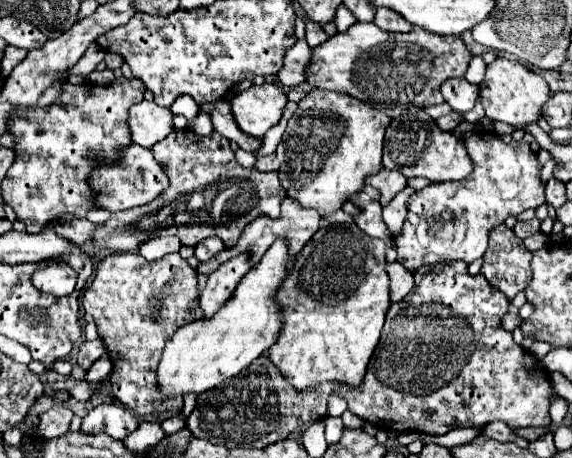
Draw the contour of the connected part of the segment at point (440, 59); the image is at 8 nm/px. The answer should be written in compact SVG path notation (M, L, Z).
M354 23L348 31L336 33L334 37L328 37L322 45L312 49L312 59L310 65L306 67L306 83L314 89L352 95L362 103L368 103L374 109L380 109L394 119L410 107L444 103L440 95L440 85L446 79L462 77L468 69L470 59L472 55L464 47L458 35L438 35L438 33L424 31L422 27L414 27L410 33L384 33L374 23Z

